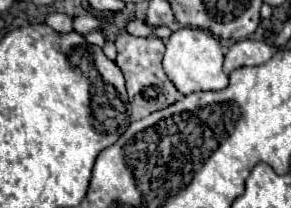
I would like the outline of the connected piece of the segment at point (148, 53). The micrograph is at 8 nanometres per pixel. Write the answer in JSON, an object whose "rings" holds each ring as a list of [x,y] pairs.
{"rings":[[[122,33],[116,39],[116,65],[122,69],[126,77],[126,91],[128,101],[132,109],[132,119],[142,119],[158,109],[164,109],[178,99],[182,99],[182,93],[174,87],[174,83],[168,79],[168,75],[162,69],[162,55],[164,55],[164,43],[158,37],[134,37],[130,33]]]}

